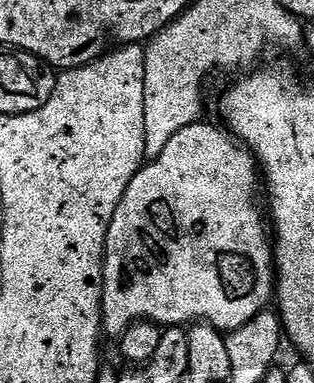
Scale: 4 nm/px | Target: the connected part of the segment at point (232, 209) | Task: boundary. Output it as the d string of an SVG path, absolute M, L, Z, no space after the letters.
M199 121L180 129L164 145L164 153L158 159L151 159L132 177L132 185L124 193L120 205L116 209L116 217L112 217L112 225L108 225L108 241L106 242L106 260L104 261L104 289L102 290L102 330L107 336L121 336L133 323L157 323L163 328L182 327L200 322L208 322L223 333L236 331L248 325L253 318L271 306L276 295L276 272L274 269L274 248L272 235L268 230L268 219L264 207L258 204L260 195L260 168L250 148L239 143L229 131L221 126L213 127L207 121Z

